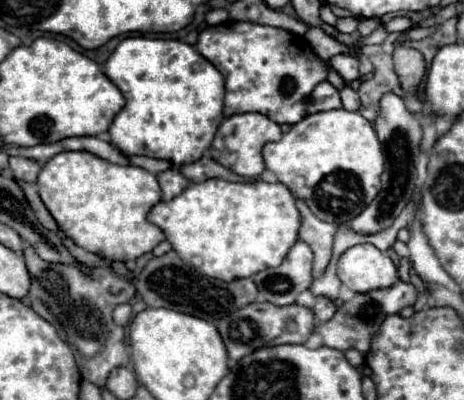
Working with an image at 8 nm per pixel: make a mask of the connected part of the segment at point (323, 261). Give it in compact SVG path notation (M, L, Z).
M297 200L297 208L301 212L301 230L299 230L299 238L303 242L307 242L315 254L313 260L313 274L319 276L325 266L329 264L331 258L331 246L333 246L333 236L337 232L335 224L323 222L319 220L303 200Z

